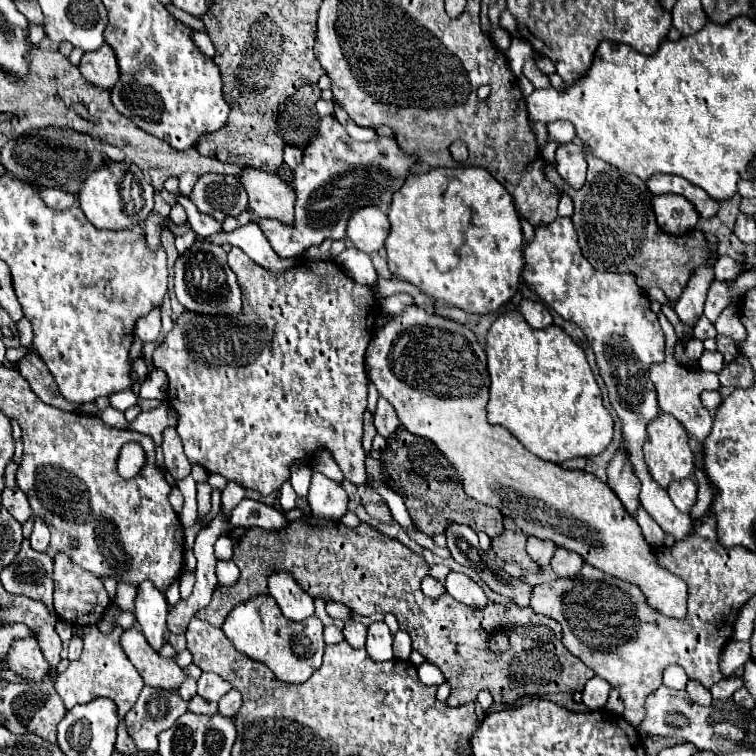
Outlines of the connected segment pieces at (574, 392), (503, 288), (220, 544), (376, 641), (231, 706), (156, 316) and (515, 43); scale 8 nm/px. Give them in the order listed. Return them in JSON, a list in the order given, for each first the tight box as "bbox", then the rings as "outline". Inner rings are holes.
[{"bbox":[486,312,614,462],"outline":[[[520,312],[502,314],[486,338],[488,372],[492,376],[488,422],[508,428],[532,454],[548,462],[596,456],[612,440],[614,420],[602,404],[584,350],[560,328],[532,328]]]},{"bbox":[386,168,524,314],"outline":[[[432,168],[424,174],[410,174],[406,178],[406,184],[394,194],[392,206],[388,210],[388,220],[390,220],[390,236],[386,238],[386,252],[388,252],[390,272],[400,280],[406,280],[418,286],[428,296],[442,300],[450,306],[458,306],[472,314],[488,314],[488,312],[496,312],[504,302],[508,302],[518,292],[518,284],[520,284],[520,276],[524,268],[524,254],[522,254],[524,236],[522,236],[522,226],[520,226],[520,214],[514,206],[512,196],[506,192],[506,188],[484,168]]]},{"bbox":[216,536,232,560],"outline":[[[220,536],[216,540],[216,558],[218,560],[230,560],[232,558],[232,544],[228,536]]]},{"bbox":[366,622,392,662],"outline":[[[374,622],[368,626],[366,650],[374,662],[386,662],[392,656],[392,632],[384,622]]]},{"bbox":[218,688,242,718],"outline":[[[232,688],[232,690],[218,702],[218,712],[220,712],[222,716],[234,718],[234,716],[238,714],[240,706],[242,706],[242,696]]]},{"bbox":[134,308,160,342],"outline":[[[154,308],[150,314],[142,316],[136,322],[134,336],[140,338],[142,342],[154,342],[160,334],[160,308]]]},{"bbox":[506,38,532,76],"outline":[[[512,38],[512,44],[510,44],[506,56],[508,56],[508,60],[510,60],[512,72],[514,72],[516,76],[520,76],[520,74],[522,74],[524,60],[532,56],[532,48],[530,48],[526,42],[522,42],[520,38]]]}]

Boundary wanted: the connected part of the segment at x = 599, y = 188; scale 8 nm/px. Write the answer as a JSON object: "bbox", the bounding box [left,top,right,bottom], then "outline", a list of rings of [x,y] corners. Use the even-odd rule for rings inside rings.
{"bbox":[546,154,708,302],"outline":[[[586,154],[588,178],[586,184],[574,192],[556,170],[546,168],[546,176],[564,188],[574,200],[572,224],[578,234],[578,244],[584,258],[602,272],[628,272],[636,276],[640,288],[658,286],[670,302],[676,302],[688,282],[694,268],[708,262],[708,246],[702,232],[690,232],[688,236],[668,236],[656,224],[652,210],[652,194],[638,176],[618,172],[618,168]]]}

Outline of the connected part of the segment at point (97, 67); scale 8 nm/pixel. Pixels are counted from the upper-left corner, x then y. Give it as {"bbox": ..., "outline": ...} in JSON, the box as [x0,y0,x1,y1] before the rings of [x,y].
{"bbox":[80,44,118,90],"outline":[[[102,44],[94,52],[84,52],[80,60],[80,74],[94,86],[110,90],[110,84],[118,78],[118,62],[108,44]]]}

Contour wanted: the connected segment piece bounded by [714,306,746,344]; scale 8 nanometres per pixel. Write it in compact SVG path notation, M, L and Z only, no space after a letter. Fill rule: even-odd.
M733 306L726 308L714 325L718 334L732 338L736 344L742 343L742 340L746 338L744 336L746 330L744 330L744 326L740 322L737 309Z

